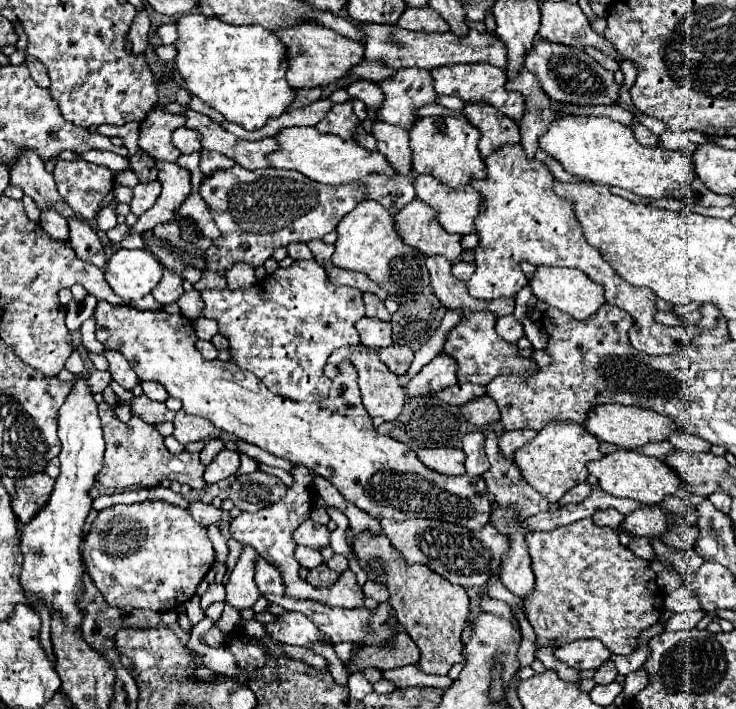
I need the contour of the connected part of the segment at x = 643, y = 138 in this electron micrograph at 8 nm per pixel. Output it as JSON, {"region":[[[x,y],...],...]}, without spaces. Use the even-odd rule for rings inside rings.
{"region":[[[634,121],[632,131],[634,131],[634,137],[636,137],[636,141],[638,141],[640,145],[646,145],[646,147],[660,147],[660,139],[658,139],[656,135],[652,135],[652,133],[650,133],[644,125],[640,125],[638,121]]]}

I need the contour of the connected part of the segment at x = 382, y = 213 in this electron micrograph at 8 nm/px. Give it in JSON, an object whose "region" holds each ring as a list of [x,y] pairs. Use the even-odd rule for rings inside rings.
{"region":[[[360,201],[336,227],[338,241],[332,261],[340,269],[360,271],[384,287],[390,295],[406,297],[422,293],[430,285],[430,275],[424,265],[424,255],[402,241],[396,231],[394,217],[376,201]]]}

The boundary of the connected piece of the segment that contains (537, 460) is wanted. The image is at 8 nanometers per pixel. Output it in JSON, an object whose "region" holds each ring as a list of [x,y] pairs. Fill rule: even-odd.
{"region":[[[550,421],[532,441],[524,443],[516,451],[514,461],[520,467],[524,481],[528,481],[530,487],[534,487],[550,503],[556,503],[568,489],[586,481],[586,463],[600,457],[604,457],[600,451],[600,439],[588,433],[584,425],[576,421]]]}

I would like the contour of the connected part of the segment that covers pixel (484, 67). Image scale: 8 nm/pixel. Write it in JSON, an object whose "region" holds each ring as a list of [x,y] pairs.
{"region":[[[472,63],[472,65],[450,65],[450,67],[436,67],[430,71],[434,79],[434,89],[440,95],[454,95],[462,101],[486,101],[506,117],[514,119],[516,123],[524,115],[524,97],[516,91],[506,91],[506,73],[500,67],[488,63]]]}

